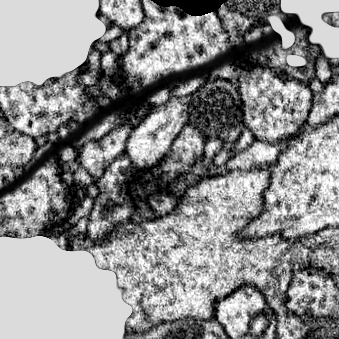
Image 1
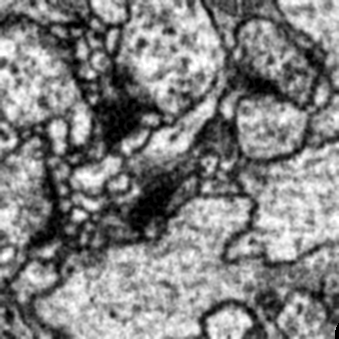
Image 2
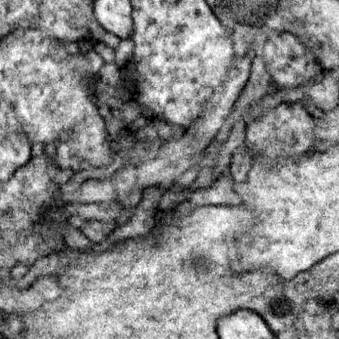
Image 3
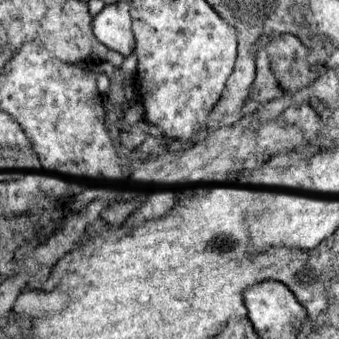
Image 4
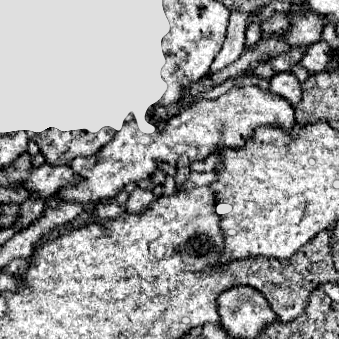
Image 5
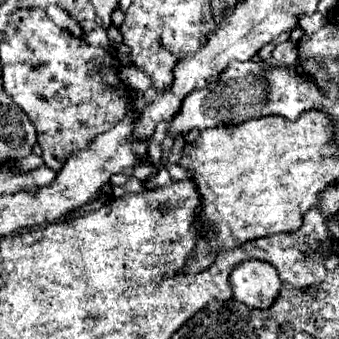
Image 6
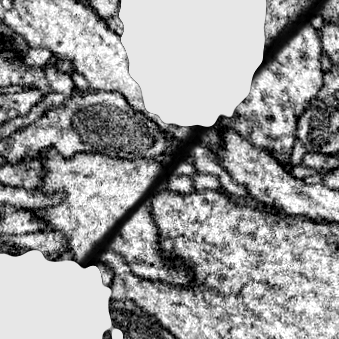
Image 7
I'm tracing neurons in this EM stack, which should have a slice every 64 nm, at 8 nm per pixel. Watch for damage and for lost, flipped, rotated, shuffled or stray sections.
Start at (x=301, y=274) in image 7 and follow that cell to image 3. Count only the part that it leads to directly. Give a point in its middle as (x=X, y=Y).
(x=124, y=315)

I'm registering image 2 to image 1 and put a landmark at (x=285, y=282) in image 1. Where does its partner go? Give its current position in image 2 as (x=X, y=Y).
(x=277, y=302)

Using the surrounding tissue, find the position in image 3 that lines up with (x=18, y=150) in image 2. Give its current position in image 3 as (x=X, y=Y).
(x=30, y=164)

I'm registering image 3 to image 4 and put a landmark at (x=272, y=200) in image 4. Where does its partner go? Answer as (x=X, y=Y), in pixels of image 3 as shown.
(x=253, y=227)

